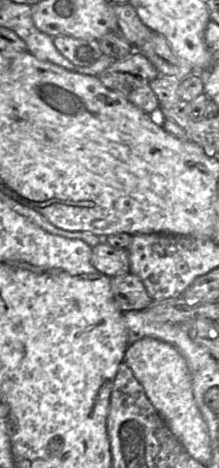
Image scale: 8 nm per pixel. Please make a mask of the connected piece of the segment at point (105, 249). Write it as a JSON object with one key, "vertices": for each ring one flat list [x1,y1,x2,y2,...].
{"vertices":[[106,241,92,248,91,262,109,278,130,272,128,249,115,249]]}

